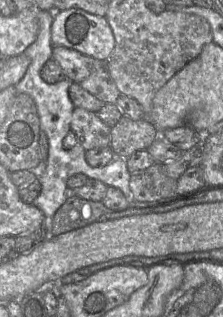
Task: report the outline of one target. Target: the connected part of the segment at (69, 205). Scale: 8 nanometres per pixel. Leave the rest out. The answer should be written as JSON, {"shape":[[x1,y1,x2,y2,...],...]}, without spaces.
{"shape":[[69,194,66,201,59,207,59,209,55,212,52,221,50,223,50,236,59,236,61,234,67,233,69,231,73,231,82,227,85,227,93,222,99,221,99,219,109,212,119,212,112,211,108,209,101,201,90,201,82,199,75,194]]}

